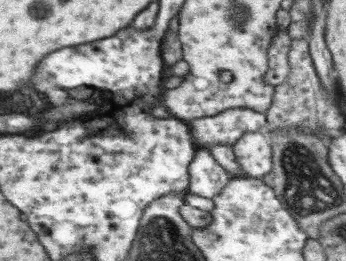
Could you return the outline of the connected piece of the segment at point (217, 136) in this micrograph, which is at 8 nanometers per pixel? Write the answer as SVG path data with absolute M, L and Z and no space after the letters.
M242 107L224 109L214 116L188 121L195 146L206 149L212 144L231 146L242 133L258 131L263 125L266 125L265 113Z

